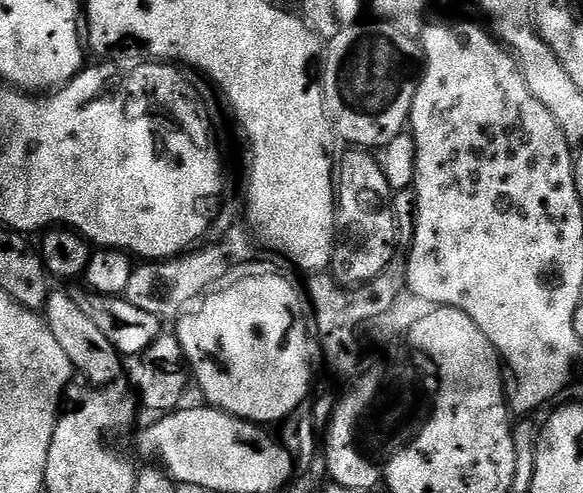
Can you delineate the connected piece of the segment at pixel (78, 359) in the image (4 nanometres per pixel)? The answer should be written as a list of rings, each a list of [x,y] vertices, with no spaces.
[[[51,291],[46,297],[46,306],[44,309],[44,319],[48,327],[52,330],[52,334],[56,338],[56,342],[60,342],[64,354],[68,354],[68,362],[72,362],[75,373],[79,377],[83,376],[85,383],[90,386],[105,386],[113,384],[119,379],[118,376],[122,372],[123,357],[112,346],[112,342],[108,342],[108,338],[104,338],[104,334],[100,334],[92,318],[88,318],[88,314],[84,314],[84,310],[80,310],[80,306],[76,306],[73,295],[68,291],[54,292]]]

